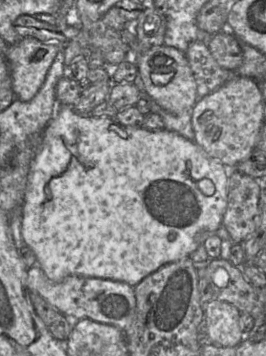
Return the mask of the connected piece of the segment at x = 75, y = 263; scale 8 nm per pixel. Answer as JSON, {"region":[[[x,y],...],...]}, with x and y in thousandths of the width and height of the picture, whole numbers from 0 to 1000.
{"region":[[[229,295],[203,331],[162,365],[139,427],[113,461],[79,654],[90,683],[128,708],[139,742],[169,775],[226,792],[263,775],[353,778],[485,798],[504,806],[534,784],[605,750],[711,722],[771,671],[812,660],[857,573],[861,475],[827,452],[793,444],[733,396],[628,362],[564,368],[541,357],[451,348],[436,331],[365,331],[293,320],[274,298]]]}

